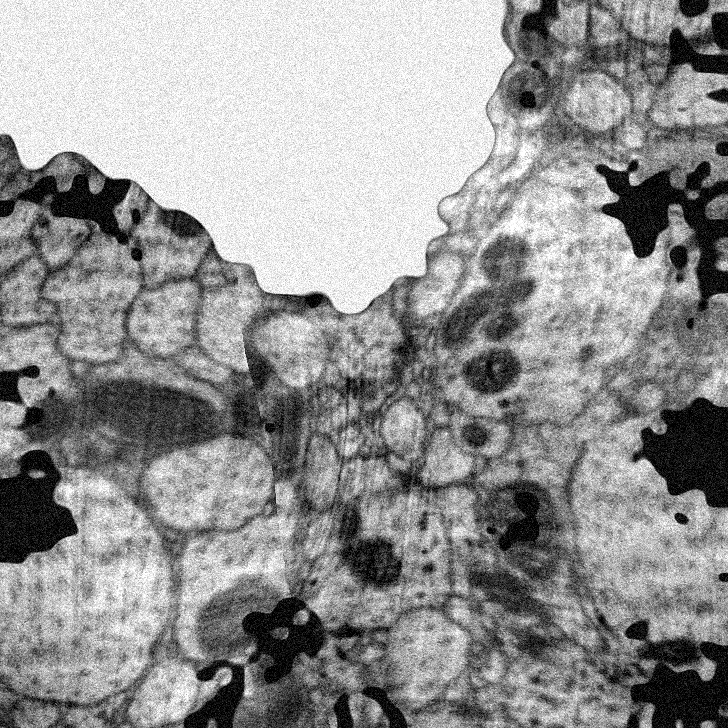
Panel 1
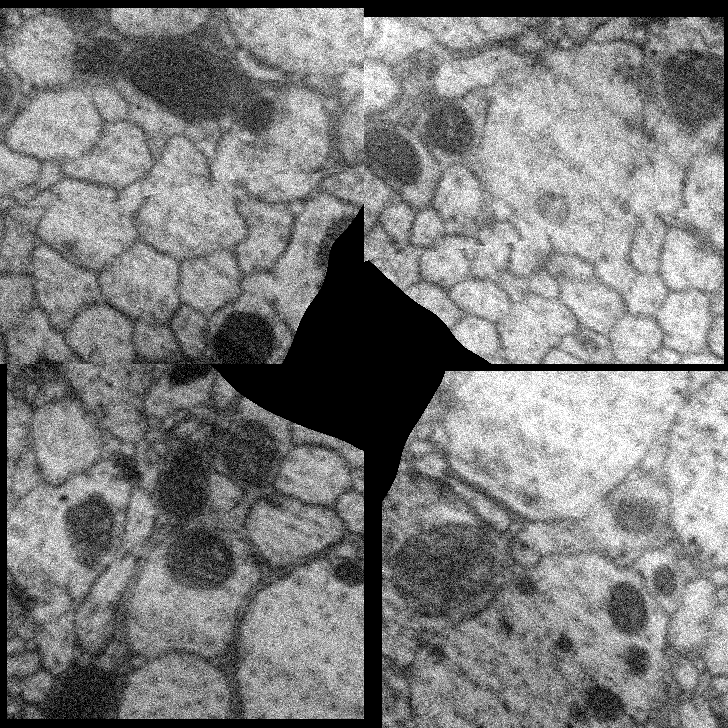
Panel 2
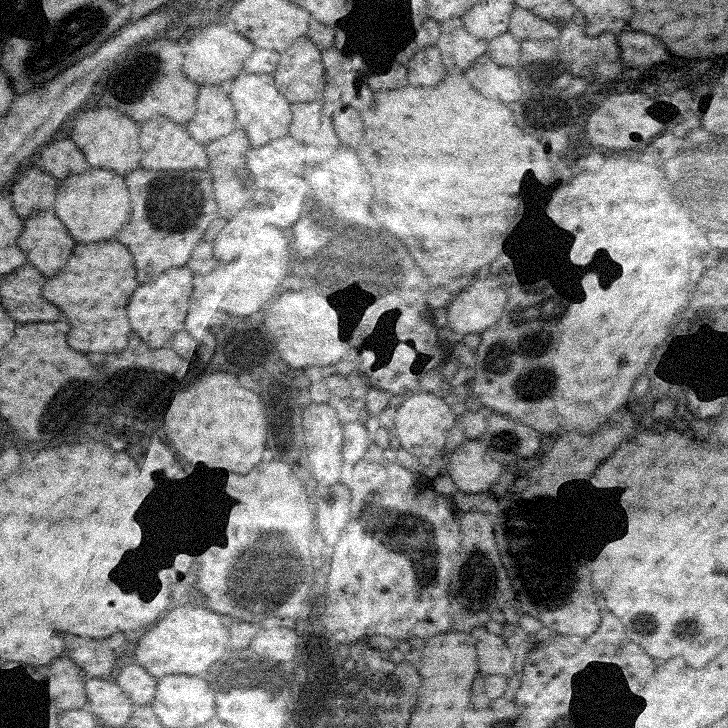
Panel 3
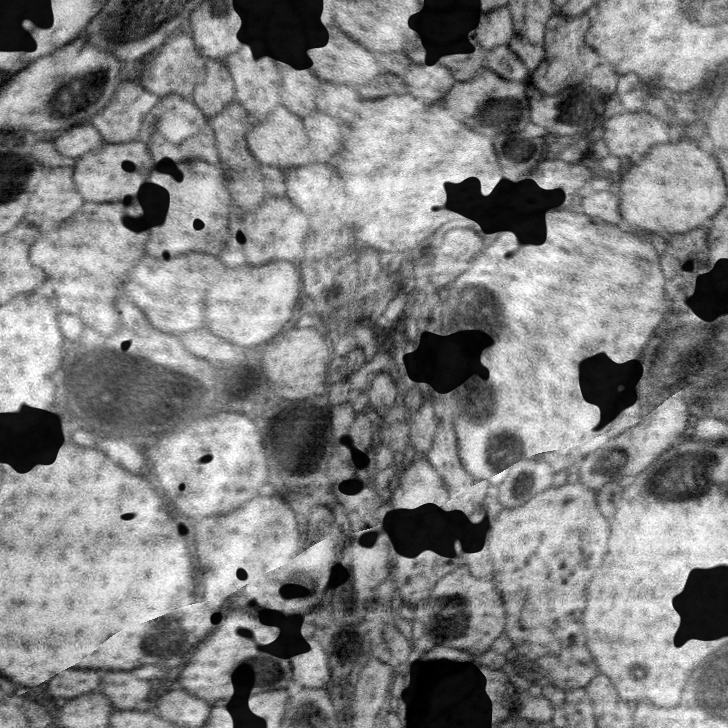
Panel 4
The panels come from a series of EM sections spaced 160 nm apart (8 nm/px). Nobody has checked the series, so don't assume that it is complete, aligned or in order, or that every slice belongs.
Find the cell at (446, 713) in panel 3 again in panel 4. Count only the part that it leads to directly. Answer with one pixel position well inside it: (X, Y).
(461, 611)

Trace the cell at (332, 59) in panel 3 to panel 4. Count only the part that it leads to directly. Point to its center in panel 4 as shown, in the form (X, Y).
(337, 57)

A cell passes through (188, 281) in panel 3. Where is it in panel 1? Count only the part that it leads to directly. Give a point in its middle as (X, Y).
(154, 325)

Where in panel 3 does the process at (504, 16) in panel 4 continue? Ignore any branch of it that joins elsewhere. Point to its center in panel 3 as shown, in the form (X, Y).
(489, 18)

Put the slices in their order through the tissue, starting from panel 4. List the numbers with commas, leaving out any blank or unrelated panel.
4, 2, 1, 3

